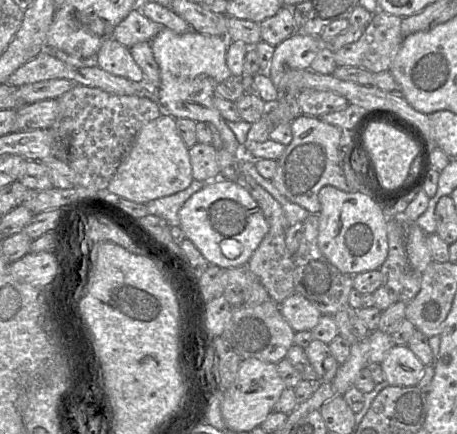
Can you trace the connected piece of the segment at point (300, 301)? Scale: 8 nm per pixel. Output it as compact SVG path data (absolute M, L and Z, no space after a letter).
M292 293L280 304L280 312L295 332L311 331L322 316L308 299L298 293Z

